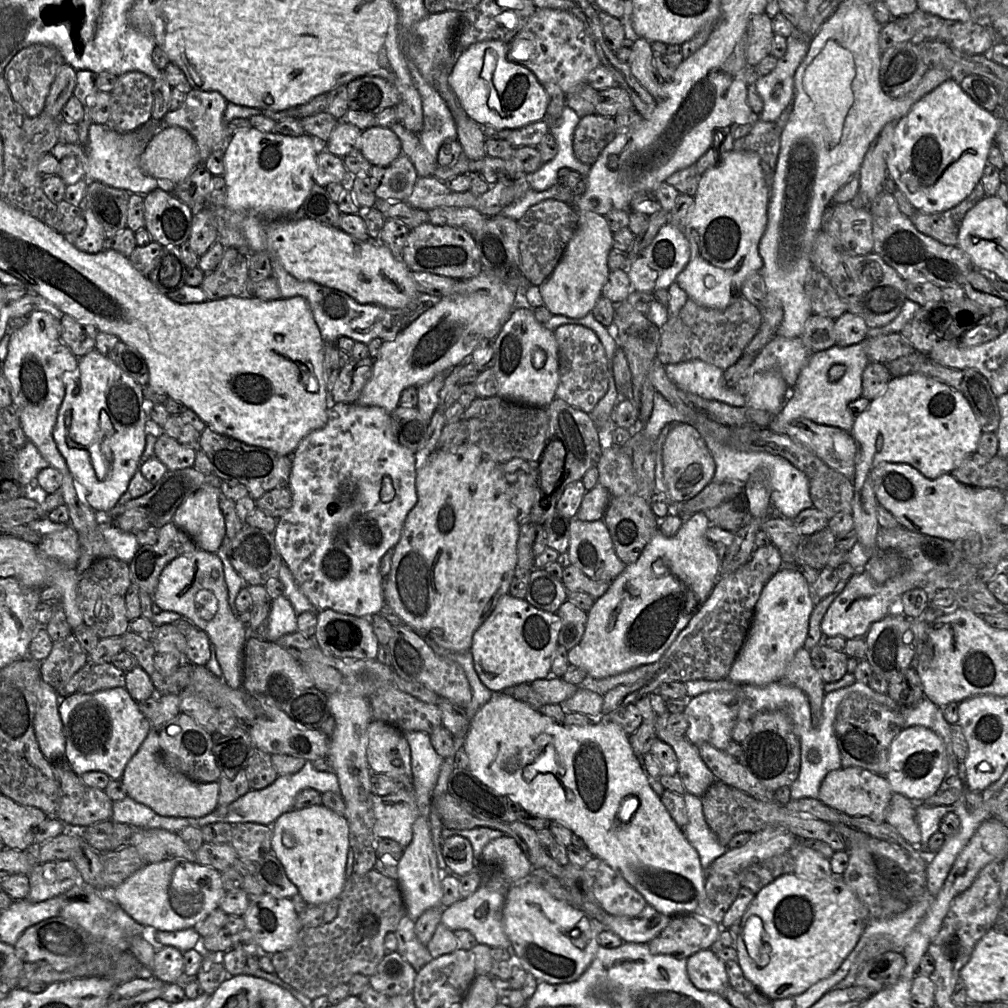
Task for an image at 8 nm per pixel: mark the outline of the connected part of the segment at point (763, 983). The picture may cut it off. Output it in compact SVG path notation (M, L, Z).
M785 874L765 886L743 915L735 942L737 962L745 977L771 1000L792 997L835 972L858 944L868 922L867 907L841 875L813 881Z

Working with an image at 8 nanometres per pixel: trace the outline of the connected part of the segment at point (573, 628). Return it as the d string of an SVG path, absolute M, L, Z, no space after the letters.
M567 599L555 613L560 619L558 645L569 651L580 642L583 636L587 612L579 609Z

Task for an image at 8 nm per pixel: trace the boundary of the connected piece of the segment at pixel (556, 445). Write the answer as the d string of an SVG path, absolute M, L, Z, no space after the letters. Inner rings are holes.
M553 439L545 447L539 462L539 486L545 494L551 494L561 480L565 456L565 446L559 439Z

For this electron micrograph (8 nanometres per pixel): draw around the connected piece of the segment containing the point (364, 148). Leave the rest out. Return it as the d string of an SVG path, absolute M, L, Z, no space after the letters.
M380 126L364 130L357 140L357 149L372 165L381 167L390 165L402 153L397 135Z

